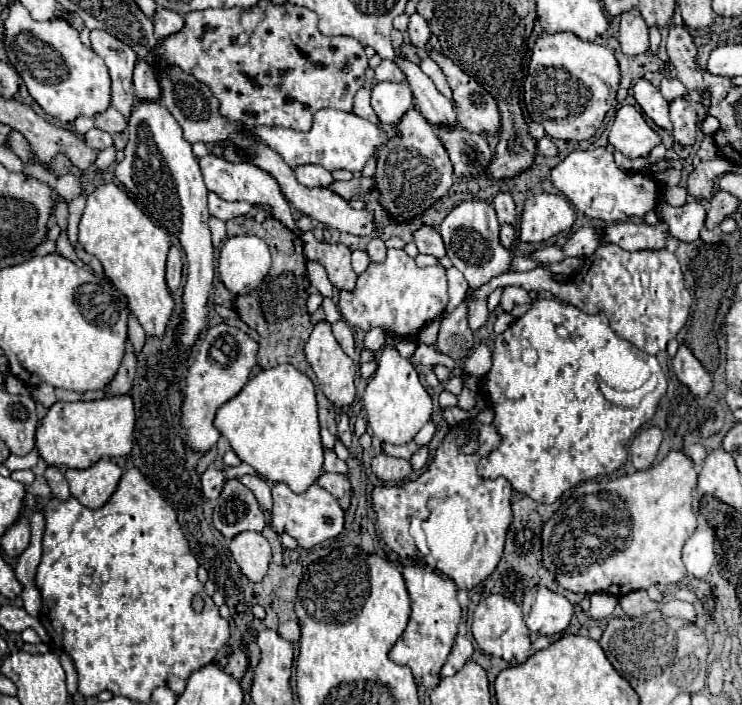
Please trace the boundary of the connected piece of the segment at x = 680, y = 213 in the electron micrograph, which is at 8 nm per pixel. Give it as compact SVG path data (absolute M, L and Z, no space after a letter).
M689 201L681 207L663 203L657 209L657 215L669 225L669 233L685 243L699 239L699 231L705 225L705 207L699 201Z

